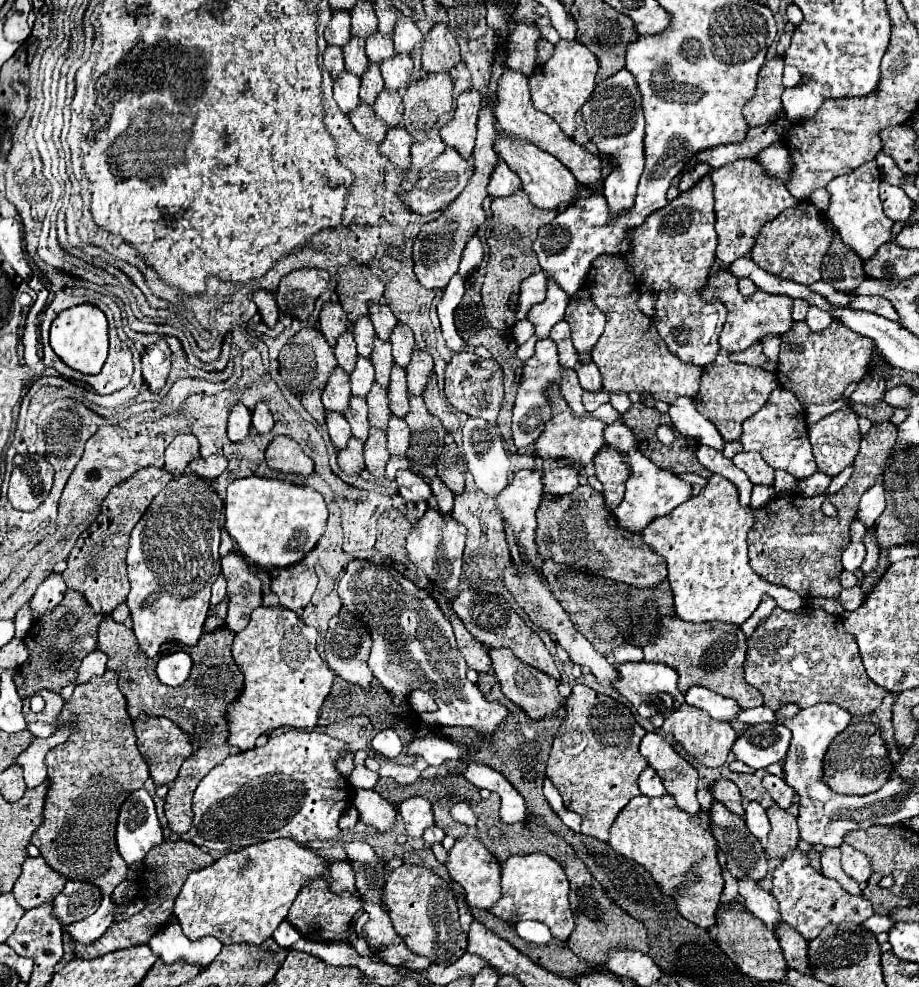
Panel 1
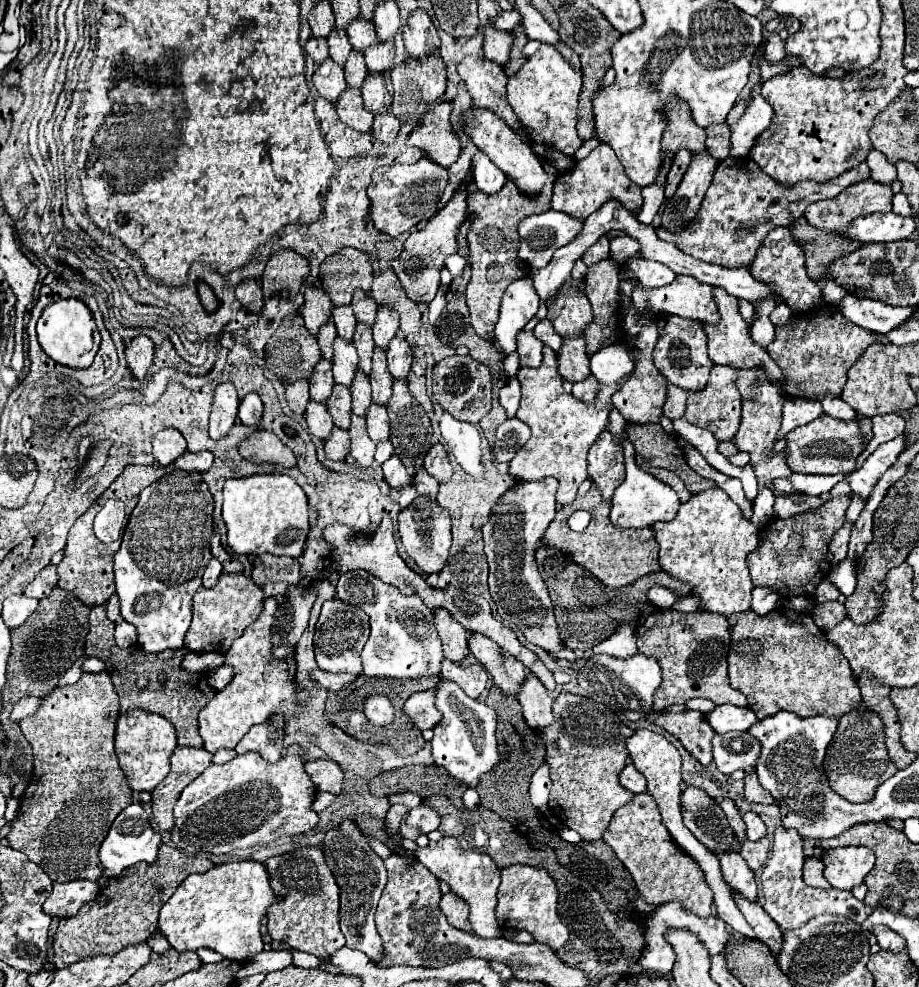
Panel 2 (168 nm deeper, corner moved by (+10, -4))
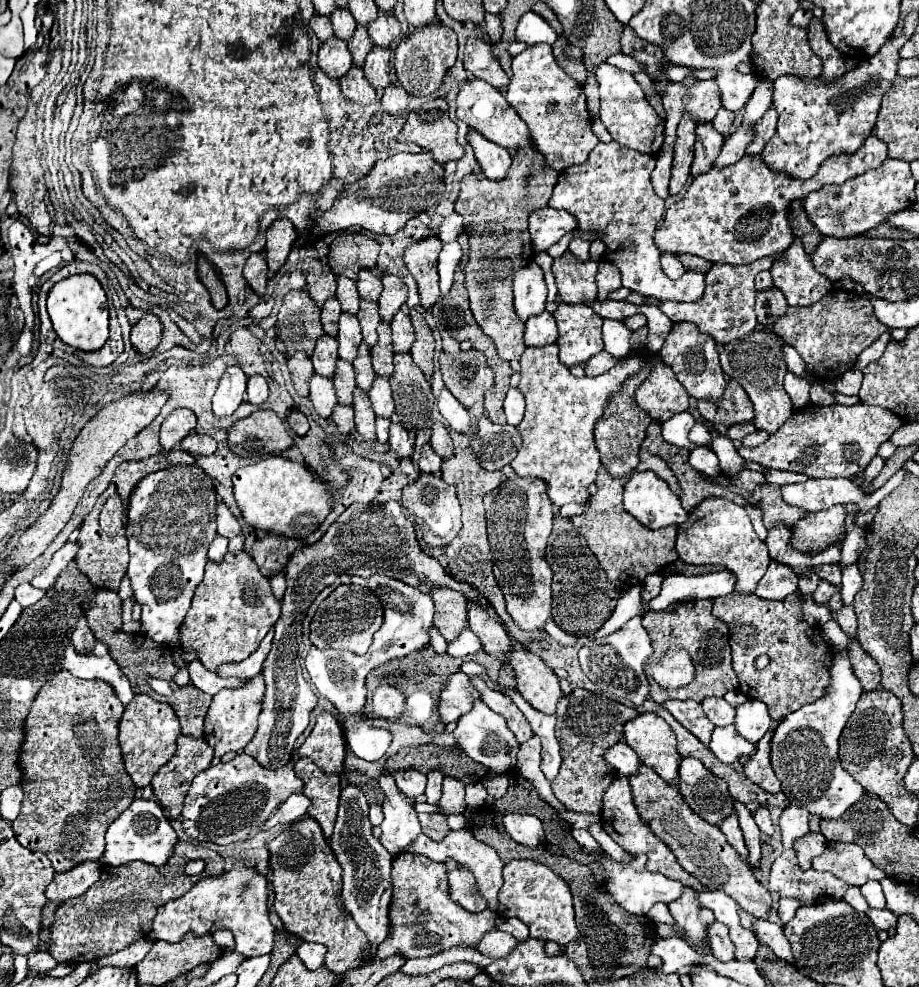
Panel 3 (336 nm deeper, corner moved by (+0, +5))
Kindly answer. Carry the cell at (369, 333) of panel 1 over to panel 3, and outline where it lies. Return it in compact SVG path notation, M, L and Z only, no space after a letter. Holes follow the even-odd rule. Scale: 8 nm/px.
M337 276L337 300L341 302L341 310L343 312L351 312L351 314L357 314L359 310L359 292L357 292L357 286L353 280L347 280L343 276Z

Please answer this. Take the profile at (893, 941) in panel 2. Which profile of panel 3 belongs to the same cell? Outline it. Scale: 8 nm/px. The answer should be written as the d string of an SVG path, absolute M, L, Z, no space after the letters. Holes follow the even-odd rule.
M869 908L867 916L871 918L871 922L877 930L889 930L889 928L897 926L897 916L891 910L871 910Z

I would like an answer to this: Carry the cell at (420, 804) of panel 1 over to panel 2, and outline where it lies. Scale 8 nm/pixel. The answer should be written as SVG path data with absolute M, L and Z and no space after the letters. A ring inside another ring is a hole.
M397 793L397 795L389 797L389 803L391 805L401 803L401 805L407 805L409 809L415 809L417 805L421 805L421 797L417 797L415 793Z

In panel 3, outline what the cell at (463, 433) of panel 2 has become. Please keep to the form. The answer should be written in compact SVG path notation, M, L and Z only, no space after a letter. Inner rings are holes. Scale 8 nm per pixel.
M447 388L441 390L437 404L439 404L441 416L449 422L449 426L453 430L463 432L463 434L471 434L471 418L467 414L467 410L459 404L459 400Z

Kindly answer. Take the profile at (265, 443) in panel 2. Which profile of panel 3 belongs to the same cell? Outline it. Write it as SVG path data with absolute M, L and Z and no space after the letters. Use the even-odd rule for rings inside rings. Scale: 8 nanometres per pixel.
M257 410L247 418L237 420L227 432L227 446L243 458L259 458L285 452L293 438L285 430L283 420L271 410Z

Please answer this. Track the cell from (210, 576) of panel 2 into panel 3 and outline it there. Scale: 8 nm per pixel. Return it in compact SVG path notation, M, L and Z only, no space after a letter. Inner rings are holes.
M217 534L209 546L209 560L223 560L225 554L227 554L227 538Z

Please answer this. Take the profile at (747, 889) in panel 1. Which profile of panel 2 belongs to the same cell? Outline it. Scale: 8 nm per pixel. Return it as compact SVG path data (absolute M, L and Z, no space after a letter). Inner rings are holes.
M731 851L731 853L725 853L719 859L719 863L721 863L721 873L725 881L733 891L737 891L741 897L749 901L757 901L757 883L745 859L737 851Z

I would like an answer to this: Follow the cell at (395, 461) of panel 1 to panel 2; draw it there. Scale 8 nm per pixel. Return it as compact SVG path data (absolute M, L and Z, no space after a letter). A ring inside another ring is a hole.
M387 441L387 443L377 443L377 453L375 453L375 463L377 465L383 465L385 459L389 459L393 455L393 445Z

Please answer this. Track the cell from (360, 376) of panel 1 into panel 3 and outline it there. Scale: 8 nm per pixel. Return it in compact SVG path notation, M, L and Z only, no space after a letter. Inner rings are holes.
M343 312L339 316L339 332L337 332L337 342L339 342L339 358L353 362L357 346L361 344L361 332L359 332L359 320L355 314Z

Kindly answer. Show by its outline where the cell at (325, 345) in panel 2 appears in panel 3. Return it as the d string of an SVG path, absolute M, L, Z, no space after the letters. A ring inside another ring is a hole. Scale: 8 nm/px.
M329 298L329 300L321 306L321 324L323 324L323 330L325 330L327 334L331 334L333 338L335 338L335 332L337 332L339 314L341 314L341 306L339 306L337 298Z

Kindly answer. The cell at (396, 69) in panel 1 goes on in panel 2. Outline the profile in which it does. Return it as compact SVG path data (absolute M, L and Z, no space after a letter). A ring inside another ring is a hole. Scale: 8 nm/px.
M377 43L373 45L373 49L367 49L365 53L365 61L367 61L367 69L371 75L383 75L385 71L393 69L395 65L395 45L393 43Z

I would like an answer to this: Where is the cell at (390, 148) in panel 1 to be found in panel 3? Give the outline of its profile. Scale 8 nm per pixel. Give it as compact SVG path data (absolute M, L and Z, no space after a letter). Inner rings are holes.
M397 82L389 84L381 96L381 104L383 108L391 114L391 116L401 116L407 110L407 102L409 102L409 94L405 92L405 88Z

